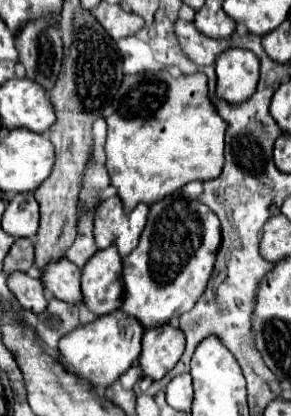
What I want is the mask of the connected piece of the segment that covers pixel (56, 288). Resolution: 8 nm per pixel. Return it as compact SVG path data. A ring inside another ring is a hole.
M60 258L58 262L48 262L48 266L40 272L42 284L60 300L80 304L80 270L68 262L68 258Z

